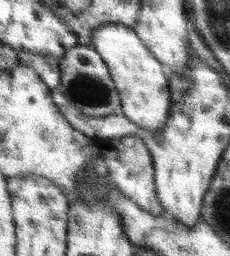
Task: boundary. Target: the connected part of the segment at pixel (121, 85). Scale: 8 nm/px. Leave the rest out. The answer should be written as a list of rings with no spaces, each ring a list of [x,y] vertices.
[[[105,23],[91,33],[91,45],[101,55],[111,73],[125,117],[148,132],[155,132],[167,124],[172,98],[167,71],[138,33],[121,23]]]

